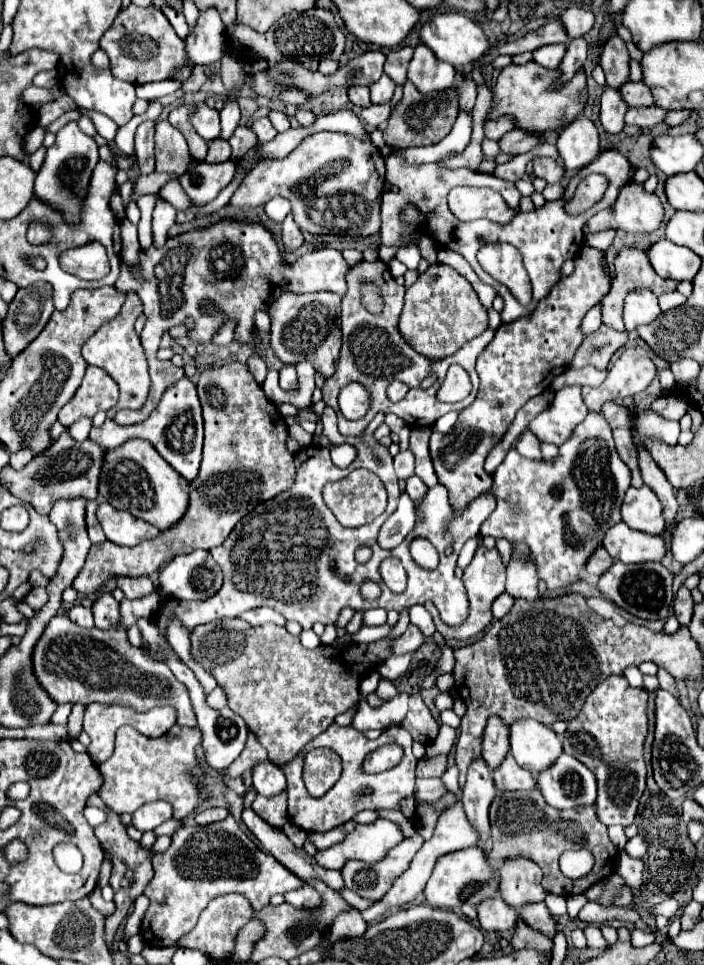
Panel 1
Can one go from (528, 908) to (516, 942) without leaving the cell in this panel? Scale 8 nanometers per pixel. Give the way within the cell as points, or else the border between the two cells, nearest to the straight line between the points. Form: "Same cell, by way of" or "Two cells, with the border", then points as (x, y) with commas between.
Two cells, with the border (518, 918), (523, 919), (523, 921), (526, 921), (531, 927), (534, 927), (535, 929), (542, 931), (546, 937), (549, 937), (553, 940)

